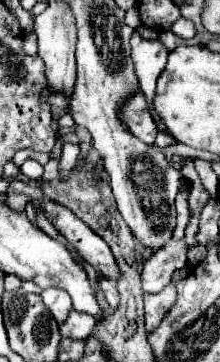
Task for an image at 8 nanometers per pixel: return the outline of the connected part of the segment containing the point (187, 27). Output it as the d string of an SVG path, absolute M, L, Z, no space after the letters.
M179 17L179 19L173 23L171 31L173 31L177 37L181 37L181 39L191 39L191 37L195 35L195 25L193 25L189 19Z

